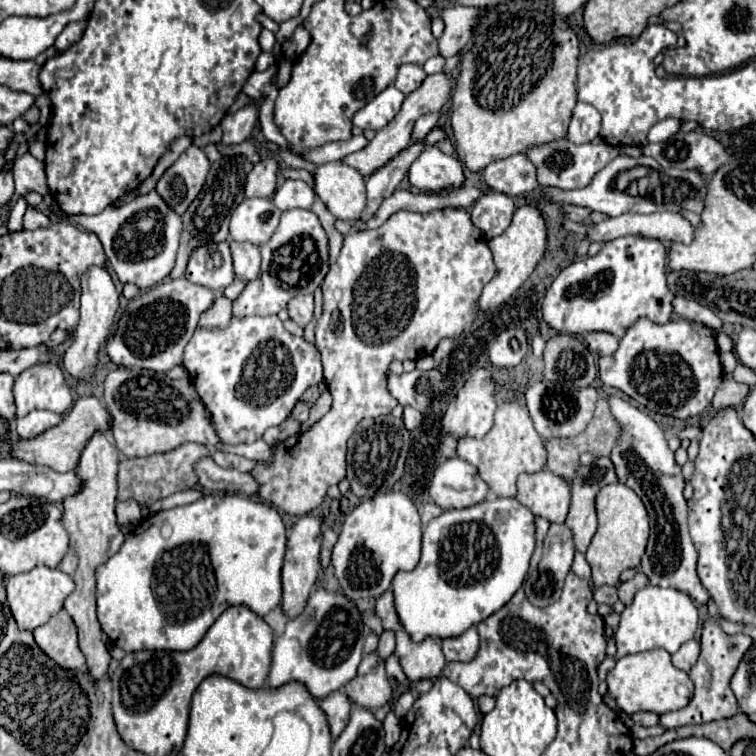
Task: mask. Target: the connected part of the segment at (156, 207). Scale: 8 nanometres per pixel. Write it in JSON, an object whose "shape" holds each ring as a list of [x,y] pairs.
{"shape":[[[152,191],[152,195],[138,195],[134,201],[124,203],[120,207],[106,207],[98,215],[64,215],[58,207],[54,207],[55,199],[48,193],[43,196],[43,202],[58,215],[60,219],[68,219],[76,225],[82,225],[86,229],[92,229],[108,255],[108,261],[112,269],[118,275],[118,281],[122,285],[134,283],[136,287],[154,287],[162,283],[172,267],[174,267],[174,257],[178,251],[178,239],[180,239],[180,217],[168,209],[168,205]]]}

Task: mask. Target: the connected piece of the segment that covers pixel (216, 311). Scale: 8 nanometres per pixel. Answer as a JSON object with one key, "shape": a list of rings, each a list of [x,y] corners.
{"shape":[[[222,295],[198,321],[198,329],[226,329],[230,325],[232,303]]]}

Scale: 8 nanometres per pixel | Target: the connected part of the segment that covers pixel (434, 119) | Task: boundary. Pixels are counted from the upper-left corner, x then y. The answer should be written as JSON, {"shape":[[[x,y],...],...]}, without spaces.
{"shape":[[[428,113],[428,115],[422,115],[416,123],[414,123],[414,129],[412,129],[412,139],[414,141],[420,141],[424,139],[424,135],[438,123],[440,115],[438,113]]]}

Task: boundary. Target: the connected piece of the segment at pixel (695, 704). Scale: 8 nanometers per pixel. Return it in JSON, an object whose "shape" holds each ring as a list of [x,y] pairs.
{"shape":[[[708,619],[702,629],[700,645],[702,645],[702,653],[688,673],[690,679],[696,683],[694,697],[690,699],[688,707],[660,715],[660,725],[664,729],[676,729],[676,727],[684,727],[684,725],[700,725],[700,723],[710,723],[710,721],[718,721],[718,719],[728,719],[740,711],[736,707],[736,697],[730,691],[730,677],[734,675],[736,663],[740,663],[744,651],[752,645],[752,639],[748,635],[726,635],[716,625],[714,619]]]}

